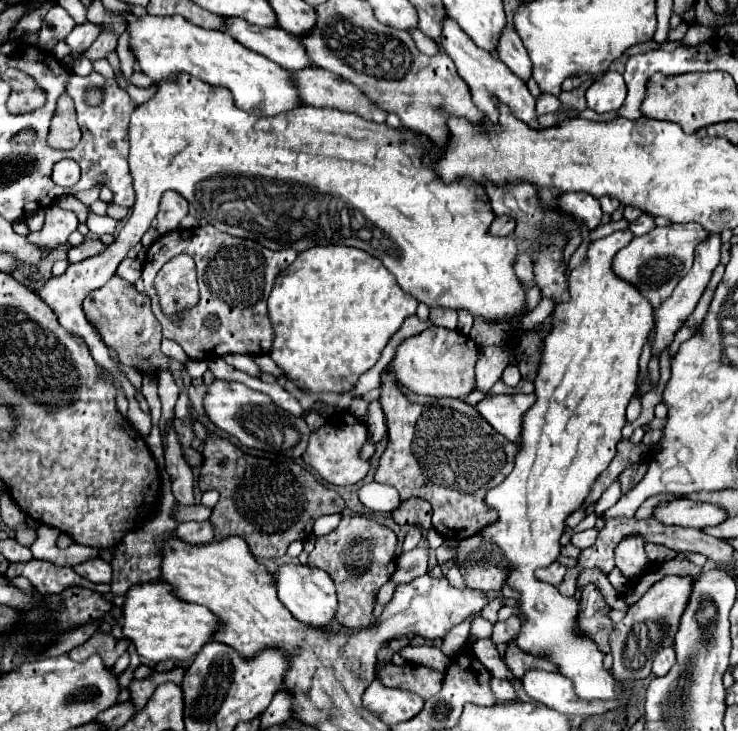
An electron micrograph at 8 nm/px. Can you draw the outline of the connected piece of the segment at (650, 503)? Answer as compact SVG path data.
M666 494L666 496L654 496L654 498L648 498L640 508L638 508L638 512L636 512L636 516L634 518L638 518L638 520L644 520L644 518L648 518L648 516L652 516L652 510L654 510L654 506L658 504L658 502L662 502L662 500L674 500L674 498L678 498L678 496L672 496L672 494Z

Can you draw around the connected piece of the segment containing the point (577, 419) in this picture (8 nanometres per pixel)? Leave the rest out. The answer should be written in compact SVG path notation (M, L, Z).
M622 230L590 242L586 264L570 272L568 276L570 298L558 302L554 312L550 314L552 328L544 338L542 358L538 364L538 374L534 378L536 402L522 418L522 436L516 452L514 470L506 476L502 484L488 490L486 494L486 504L498 514L498 518L490 522L486 528L476 532L476 536L484 538L486 544L492 542L498 548L490 552L488 566L506 570L508 576L504 584L520 594L518 618L522 628L512 642L516 642L516 646L526 654L534 654L536 658L550 660L562 676L572 680L578 698L586 702L618 700L620 708L616 708L614 712L620 714L628 714L630 702L638 694L634 688L634 680L614 678L614 674L610 674L610 670L604 668L602 652L598 650L596 642L578 630L578 610L580 610L578 598L560 594L560 590L554 588L552 584L538 580L534 572L538 568L550 566L560 556L562 550L560 538L566 530L566 518L584 504L596 478L612 462L616 454L616 444L622 440L620 430L626 424L626 404L636 394L638 358L646 342L646 336L654 326L652 306L648 300L642 298L642 294L632 284L614 276L610 268L612 256L620 248L630 244L632 238L634 234L630 230Z

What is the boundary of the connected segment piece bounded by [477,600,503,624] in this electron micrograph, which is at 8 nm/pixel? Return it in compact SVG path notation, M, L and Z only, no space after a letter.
M493 600L489 602L485 608L477 613L477 617L485 616L485 619L490 621L492 624L498 620L498 611L503 607L500 600Z

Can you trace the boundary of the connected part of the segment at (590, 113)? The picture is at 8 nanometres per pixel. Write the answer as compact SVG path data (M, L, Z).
M587 108L586 110L580 112L580 117L592 120L592 121L610 121L615 119L618 116L618 111L612 111L604 114L598 114L593 110Z

